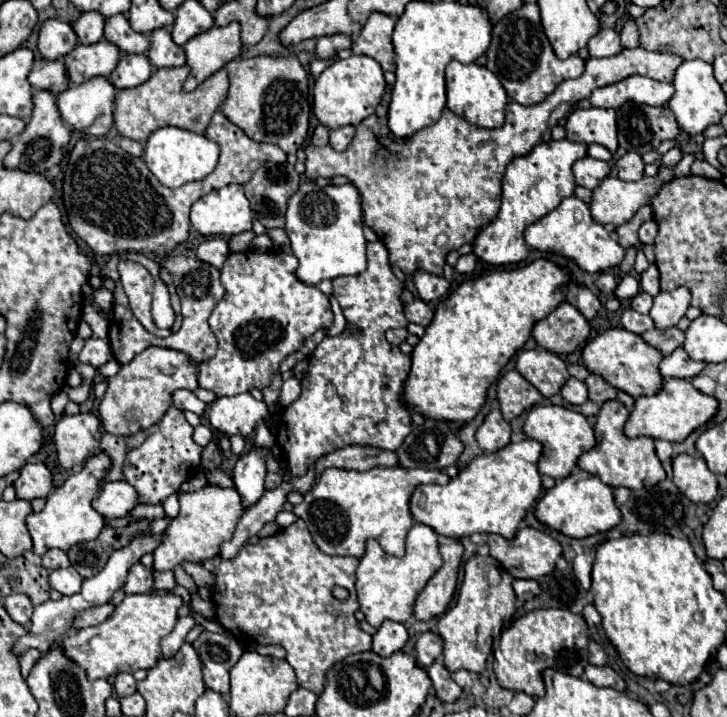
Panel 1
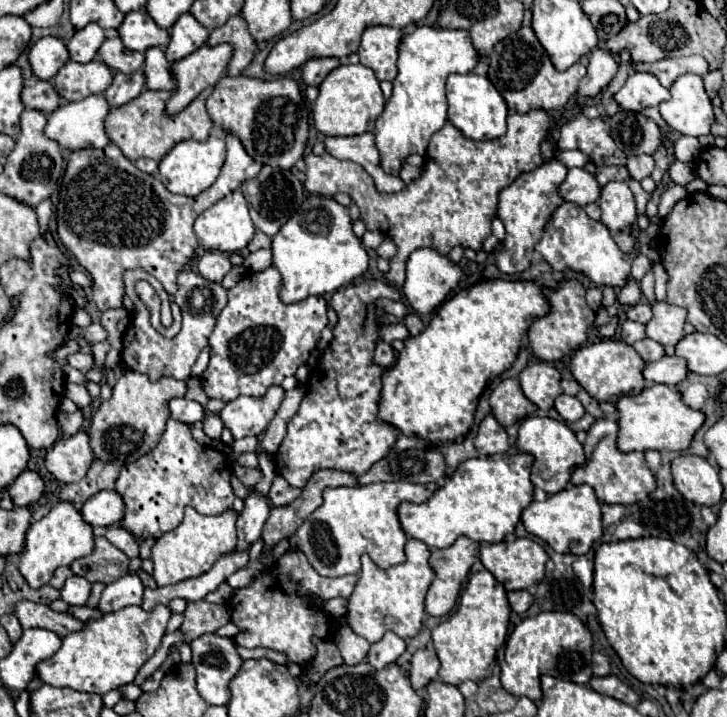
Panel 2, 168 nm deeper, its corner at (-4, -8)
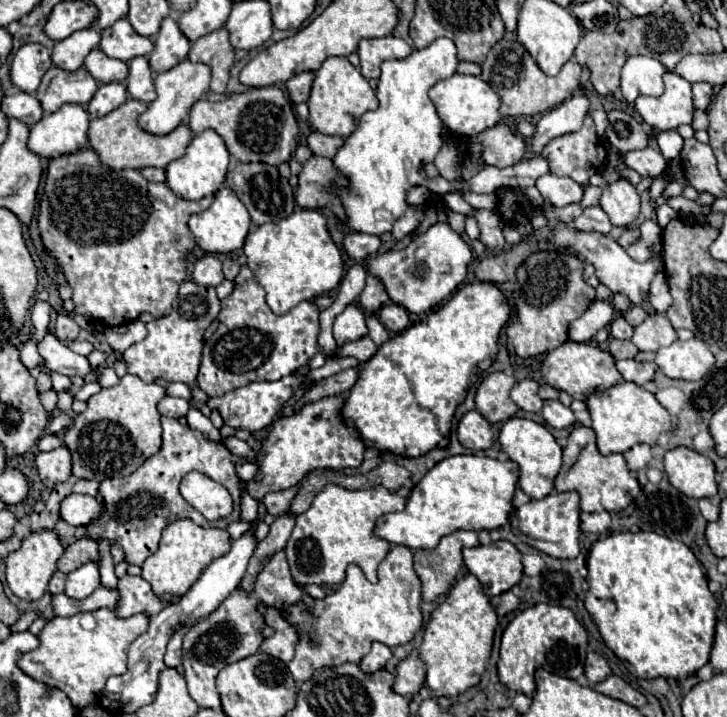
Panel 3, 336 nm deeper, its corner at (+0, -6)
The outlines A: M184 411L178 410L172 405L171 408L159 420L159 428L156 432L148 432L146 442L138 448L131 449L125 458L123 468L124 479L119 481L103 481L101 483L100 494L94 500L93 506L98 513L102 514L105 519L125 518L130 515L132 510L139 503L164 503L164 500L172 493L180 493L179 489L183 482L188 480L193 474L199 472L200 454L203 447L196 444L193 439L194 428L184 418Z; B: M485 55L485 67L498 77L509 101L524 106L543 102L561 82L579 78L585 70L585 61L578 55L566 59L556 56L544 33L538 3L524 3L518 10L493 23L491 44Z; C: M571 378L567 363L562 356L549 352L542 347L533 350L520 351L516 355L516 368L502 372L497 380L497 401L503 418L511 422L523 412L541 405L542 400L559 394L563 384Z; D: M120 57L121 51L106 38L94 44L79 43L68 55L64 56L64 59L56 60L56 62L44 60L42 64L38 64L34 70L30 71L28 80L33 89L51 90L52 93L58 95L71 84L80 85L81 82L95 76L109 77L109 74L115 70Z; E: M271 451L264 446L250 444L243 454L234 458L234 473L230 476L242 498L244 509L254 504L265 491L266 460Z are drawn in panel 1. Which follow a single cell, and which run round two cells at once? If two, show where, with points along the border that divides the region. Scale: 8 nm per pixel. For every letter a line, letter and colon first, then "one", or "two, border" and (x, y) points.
A: two, border (123, 480), (135, 490), (136, 498), (139, 502)
B: one
C: two, border (515, 370), (519, 371), (545, 396)
D: two, border (63, 59), (64, 67), (68, 72), (68, 79), (72, 83)
E: one

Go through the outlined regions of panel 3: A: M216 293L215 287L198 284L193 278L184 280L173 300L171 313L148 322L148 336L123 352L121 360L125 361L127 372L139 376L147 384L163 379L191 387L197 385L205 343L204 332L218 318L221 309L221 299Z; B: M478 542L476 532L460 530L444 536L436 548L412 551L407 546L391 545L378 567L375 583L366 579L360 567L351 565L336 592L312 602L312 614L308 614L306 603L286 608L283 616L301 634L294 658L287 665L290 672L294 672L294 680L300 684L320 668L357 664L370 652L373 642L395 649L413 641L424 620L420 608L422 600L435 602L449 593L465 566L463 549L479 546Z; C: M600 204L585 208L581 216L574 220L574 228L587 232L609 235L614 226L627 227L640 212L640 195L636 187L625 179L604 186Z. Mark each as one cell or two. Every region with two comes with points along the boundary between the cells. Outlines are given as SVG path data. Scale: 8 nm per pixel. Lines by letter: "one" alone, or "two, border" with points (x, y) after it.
A: one
B: two, border (413, 551), (413, 570), (420, 580), (421, 597), (423, 599)
C: two, border (598, 205), (609, 217), (612, 227)

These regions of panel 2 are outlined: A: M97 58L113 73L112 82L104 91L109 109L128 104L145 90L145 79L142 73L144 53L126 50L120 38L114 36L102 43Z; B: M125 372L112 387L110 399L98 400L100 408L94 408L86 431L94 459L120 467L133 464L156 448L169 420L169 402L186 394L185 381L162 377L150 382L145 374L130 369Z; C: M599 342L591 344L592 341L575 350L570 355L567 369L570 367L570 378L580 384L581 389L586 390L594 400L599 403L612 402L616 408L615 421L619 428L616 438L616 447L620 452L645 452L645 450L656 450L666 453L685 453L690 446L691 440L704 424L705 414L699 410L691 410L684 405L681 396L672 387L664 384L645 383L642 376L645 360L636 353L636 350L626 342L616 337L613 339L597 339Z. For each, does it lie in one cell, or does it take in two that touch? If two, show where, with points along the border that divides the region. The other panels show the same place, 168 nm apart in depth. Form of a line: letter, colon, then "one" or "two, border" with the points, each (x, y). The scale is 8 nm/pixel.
A: two, border (141, 71), (129, 74), (113, 73)
B: one
C: two, border (645, 383), (639, 391), (621, 394), (611, 401)

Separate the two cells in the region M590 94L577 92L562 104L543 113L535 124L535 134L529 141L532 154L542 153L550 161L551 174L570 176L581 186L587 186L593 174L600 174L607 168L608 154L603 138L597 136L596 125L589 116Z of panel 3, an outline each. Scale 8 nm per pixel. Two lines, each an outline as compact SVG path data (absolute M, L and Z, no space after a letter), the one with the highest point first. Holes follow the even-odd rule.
M577 92L569 96L562 104L543 113L543 116L535 124L535 134L529 141L529 149L532 154L542 152L542 149L550 140L560 135L577 132L582 128L584 119L589 115L590 94Z
M589 115L580 130L553 138L542 149L542 155L550 161L551 174L570 176L581 186L587 186L593 174L600 174L607 168L608 154L603 138L597 136L596 125Z

